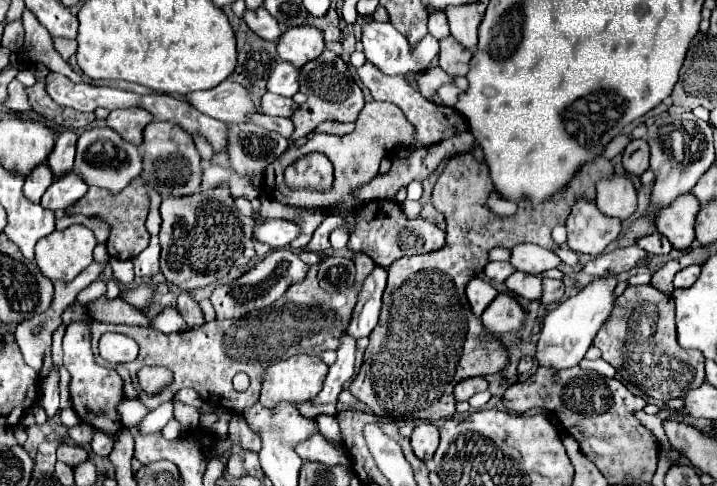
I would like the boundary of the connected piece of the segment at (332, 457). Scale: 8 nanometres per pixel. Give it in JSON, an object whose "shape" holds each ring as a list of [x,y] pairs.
{"shape":[[[313,434],[307,442],[297,444],[295,452],[304,461],[323,462],[327,466],[345,464],[351,468],[351,460],[349,460],[349,454],[345,454],[345,448],[333,448],[327,440],[323,440],[321,434]]]}

